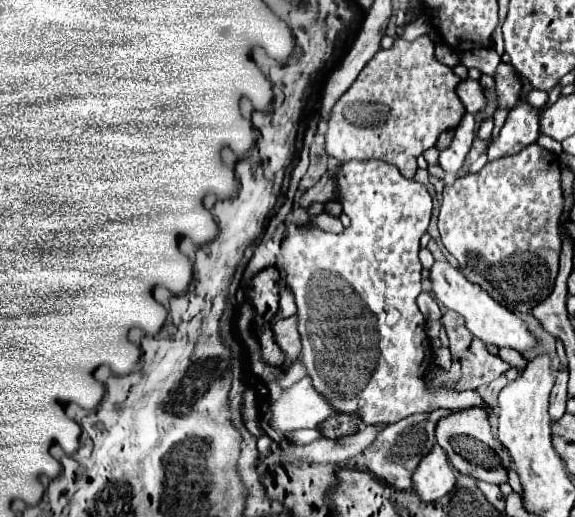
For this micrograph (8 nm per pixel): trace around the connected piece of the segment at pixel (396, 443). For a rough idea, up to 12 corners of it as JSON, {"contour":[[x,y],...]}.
{"contour":[[432,410],[388,424],[362,452],[362,468],[408,490],[434,446]]}

